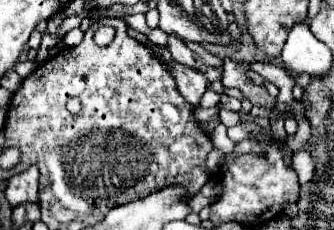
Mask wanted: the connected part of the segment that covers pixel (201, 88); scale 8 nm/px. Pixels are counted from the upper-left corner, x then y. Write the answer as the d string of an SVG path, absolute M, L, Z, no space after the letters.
M146 42L146 48L152 50L152 54L156 54L156 58L168 66L168 70L172 72L176 84L178 84L178 90L180 94L196 108L202 94L206 92L208 88L208 78L206 78L206 70L196 70L196 68L190 68L190 66L184 66L184 64L178 64L172 56L170 56L170 50L166 46L156 46L152 42Z

